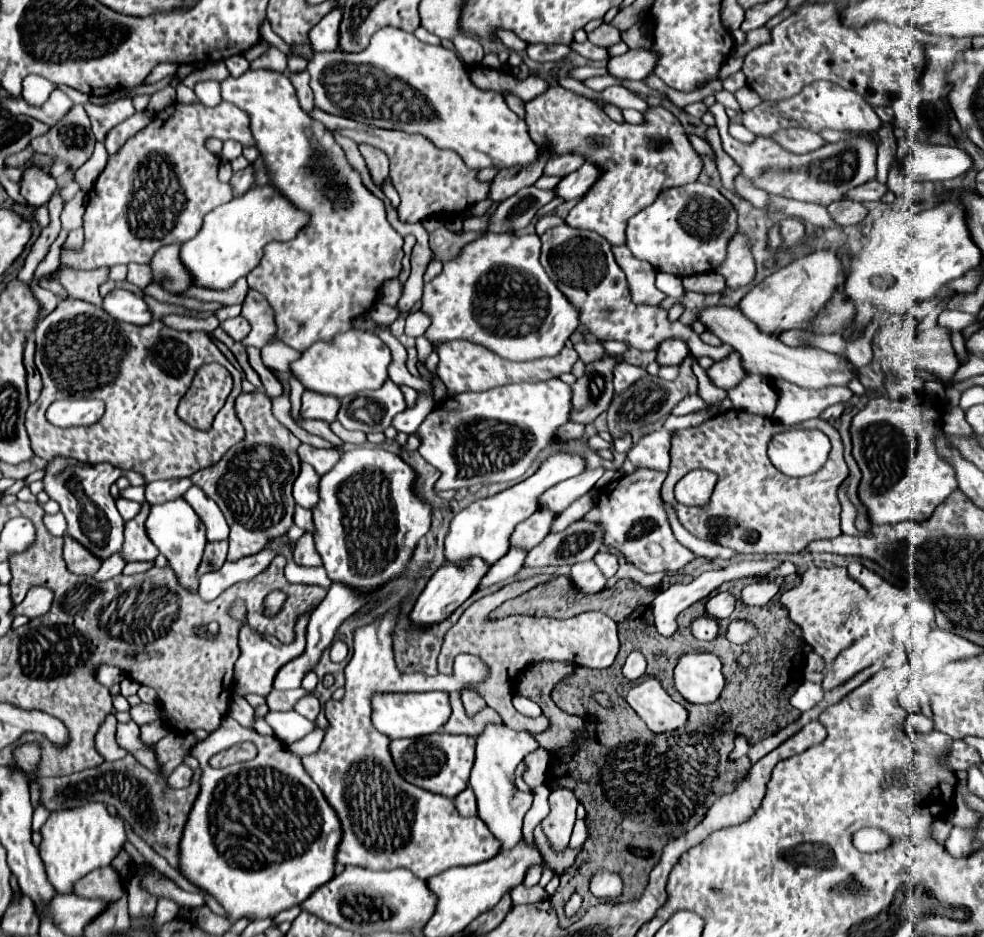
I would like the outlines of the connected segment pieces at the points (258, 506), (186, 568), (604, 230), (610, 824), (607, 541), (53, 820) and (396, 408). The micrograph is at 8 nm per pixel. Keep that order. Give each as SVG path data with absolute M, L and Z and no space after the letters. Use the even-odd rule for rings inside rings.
M262 391L240 393L236 397L236 415L246 427L246 437L230 447L215 466L206 467L190 477L194 485L202 487L204 493L216 501L230 525L228 561L254 555L266 547L270 537L278 537L288 531L296 505L292 499L292 485L300 467L298 453L294 451L294 441L296 449L300 447L300 441L276 421L270 397ZM233 458L234 467L227 467Z
M174 499L174 501L166 501L162 505L152 505L148 521L146 521L146 531L148 531L148 537L152 539L152 543L168 559L170 567L180 577L180 583L184 587L188 587L190 591L198 591L196 569L198 569L202 551L206 545L206 527L198 519L196 511L184 499Z
M552 85L546 93L526 103L524 121L532 141L538 143L538 159L524 169L502 169L492 181L490 199L494 203L502 203L522 187L534 185L542 175L546 161L556 155L582 155L584 161L598 167L600 175L590 191L568 213L566 223L576 229L596 231L612 245L626 245L626 225L630 217L654 203L662 191L696 181L702 171L702 159L692 147L684 125L664 107L648 107L644 123L640 125L616 123L598 103L560 85Z
M776 597L764 607L748 607L738 599L740 605L736 605L736 611L730 619L746 617L752 619L760 629L760 651L756 663L748 671L742 671L736 665L736 657L742 653L742 645L732 645L722 635L730 619L720 621L720 633L710 643L698 641L692 635L690 623L706 615L706 601L708 599L702 599L694 603L692 609L682 611L680 627L672 637L664 637L658 633L650 607L638 607L630 619L620 623L622 647L610 667L576 667L570 677L554 685L554 703L564 713L584 719L584 731L588 733L588 737L576 739L576 751L570 761L564 761L560 755L554 753L546 771L548 789L570 789L586 809L588 839L584 841L582 851L578 853L570 871L598 873L600 867L606 867L606 871L618 873L618 863L622 855L632 855L632 847L648 849L650 855L646 857L660 859L662 847L670 839L676 839L688 829L696 827L704 819L706 811L722 795L732 793L736 785L748 775L752 767L748 757L742 757L738 761L730 759L734 739L738 735L744 735L750 743L756 743L768 731L766 727L774 727L776 731L780 729L780 725L798 719L800 711L790 705L790 697L804 679L804 639L802 629L792 623L780 599ZM788 629L794 631L792 637L786 637ZM634 649L642 651L648 661L646 675L656 677L668 691L668 695L674 701L682 703L688 711L686 725L674 735L652 733L646 723L642 723L642 719L638 719L634 711L630 711L630 705L626 703L628 683L622 677L622 665L628 653ZM692 651L714 653L724 665L726 685L722 689L722 695L710 705L694 705L678 695L678 691L674 689L672 669L684 653ZM596 691L604 691L610 695L614 711L596 707L594 699L590 699L590 695ZM778 709L782 709L782 723Z
M636 471L634 475L622 475L604 487L608 505L598 503L580 519L600 527L604 533L602 549L606 547L620 553L644 573L676 573L694 559L694 553L674 539L666 521L666 513L660 505L660 485L664 479L666 473L662 471Z
M86 803L72 809L58 809L40 829L40 855L48 873L48 881L58 893L72 893L72 883L92 869L106 867L126 843L124 825L110 815L102 803Z
M390 379L376 391L360 391L340 401L338 421L346 429L378 433L384 431L392 417L406 407L404 395Z

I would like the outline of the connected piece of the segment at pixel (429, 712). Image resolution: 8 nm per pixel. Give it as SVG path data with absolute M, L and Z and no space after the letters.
M374 693L372 695L372 725L388 739L422 737L440 731L450 717L448 693Z

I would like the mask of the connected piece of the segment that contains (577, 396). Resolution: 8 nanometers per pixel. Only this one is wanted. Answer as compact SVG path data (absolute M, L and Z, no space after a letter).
M604 353L598 361L586 365L586 373L572 385L572 421L590 423L604 413L612 401L614 367L618 359Z

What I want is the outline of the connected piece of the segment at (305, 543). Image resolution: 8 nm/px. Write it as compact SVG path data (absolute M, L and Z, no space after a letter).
M304 533L304 535L294 543L292 559L294 559L294 563L304 565L304 567L318 567L318 565L322 563L322 561L320 561L320 555L318 555L316 549L314 549L314 539L312 539L310 533Z

